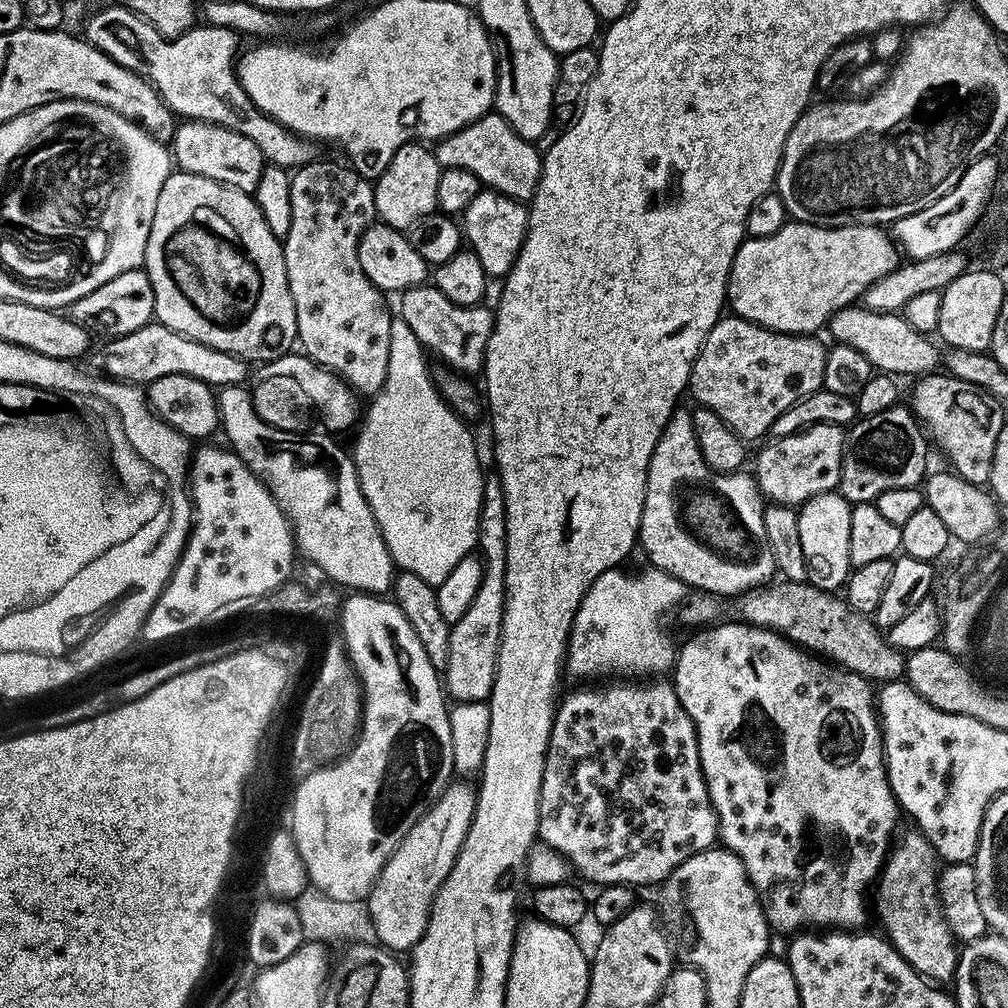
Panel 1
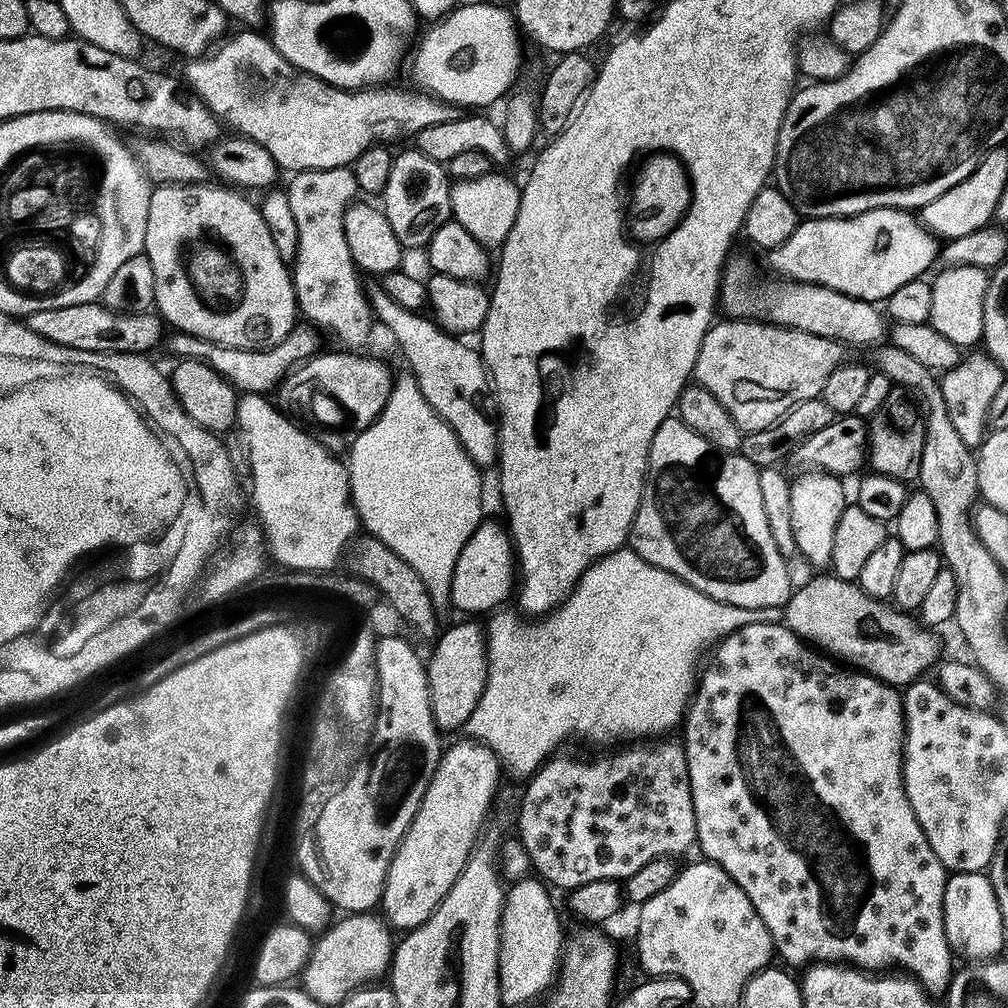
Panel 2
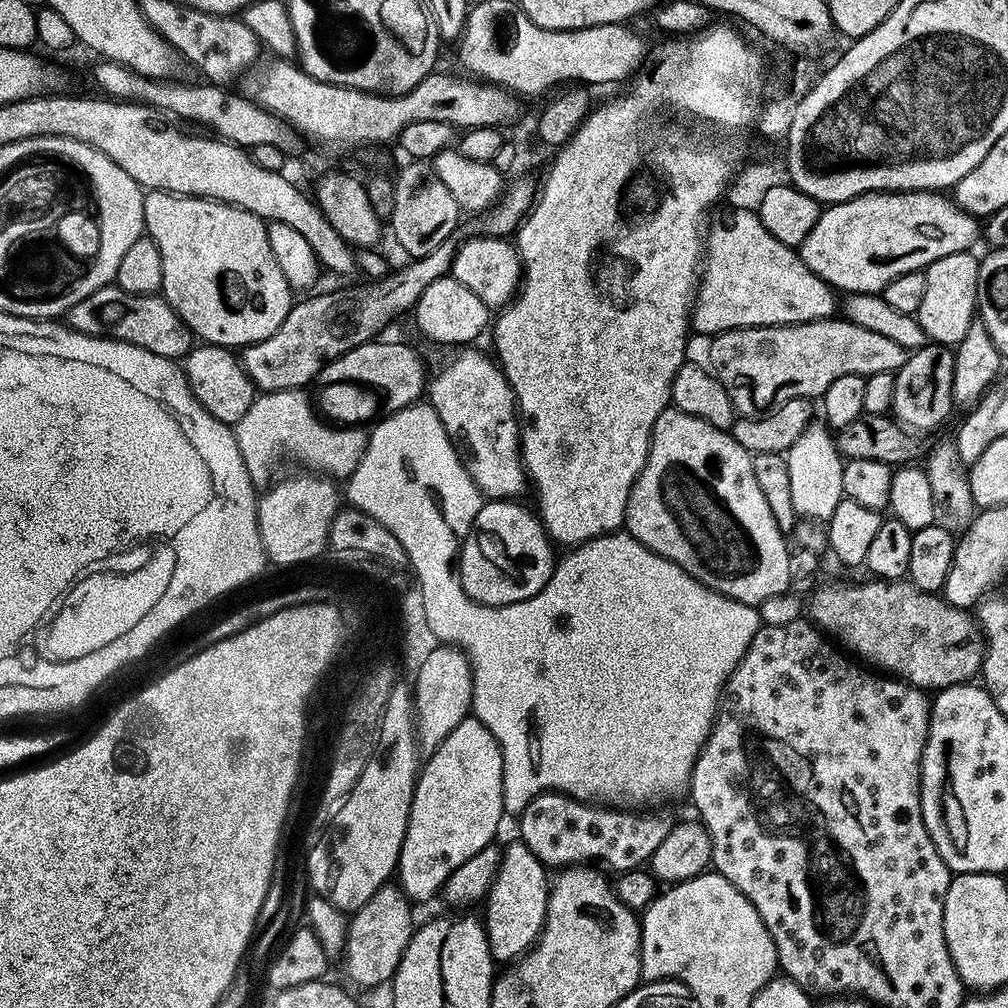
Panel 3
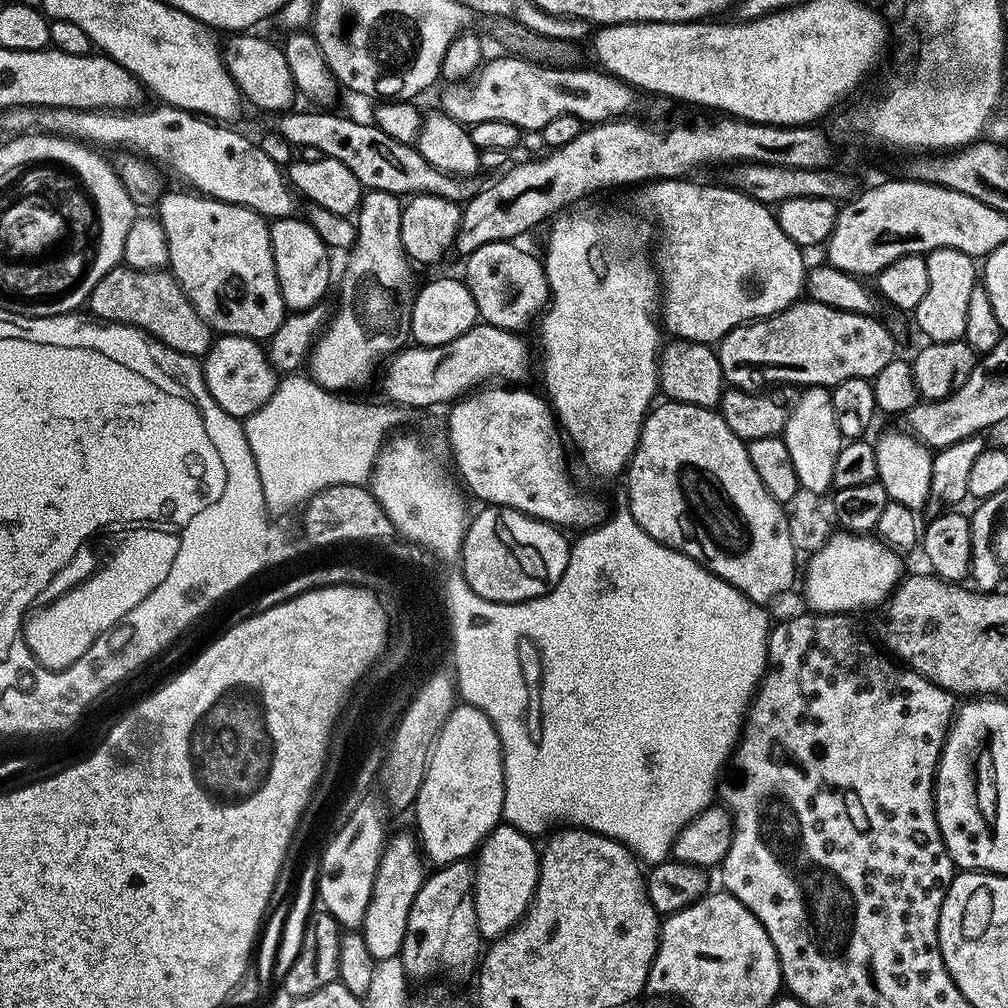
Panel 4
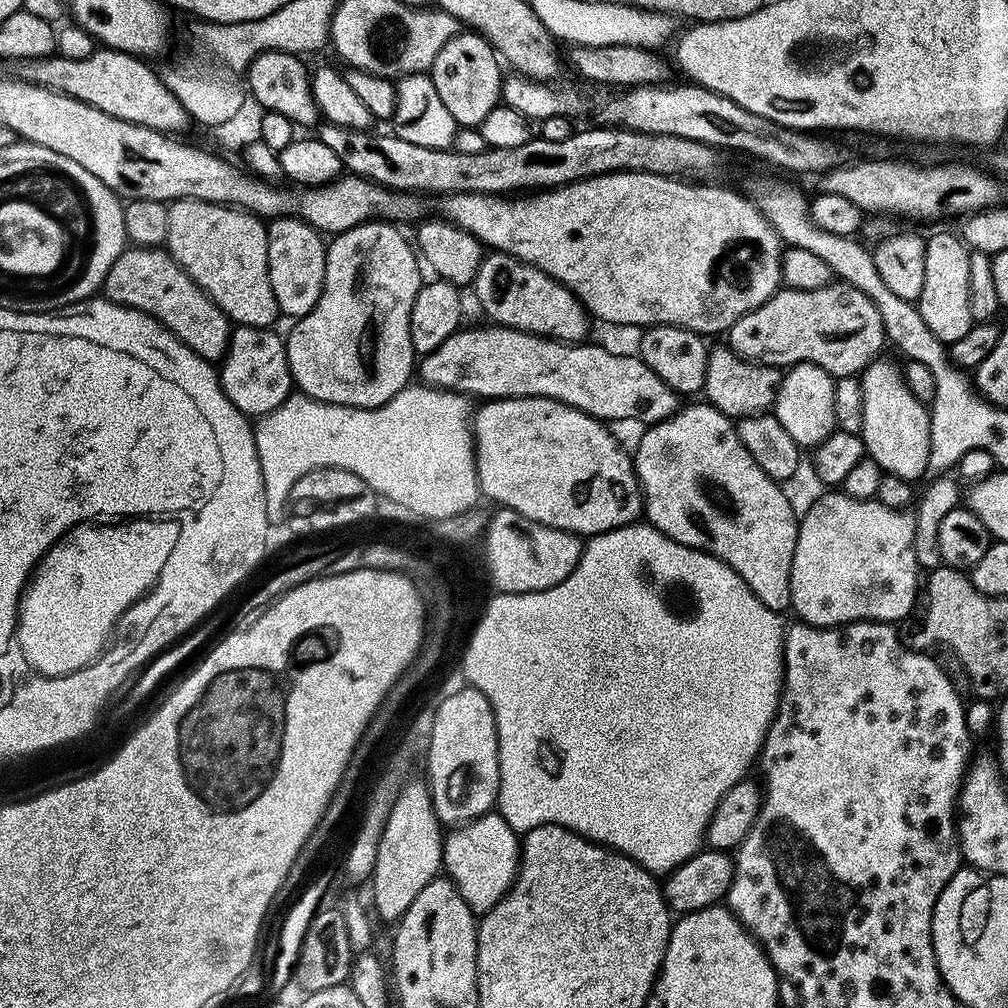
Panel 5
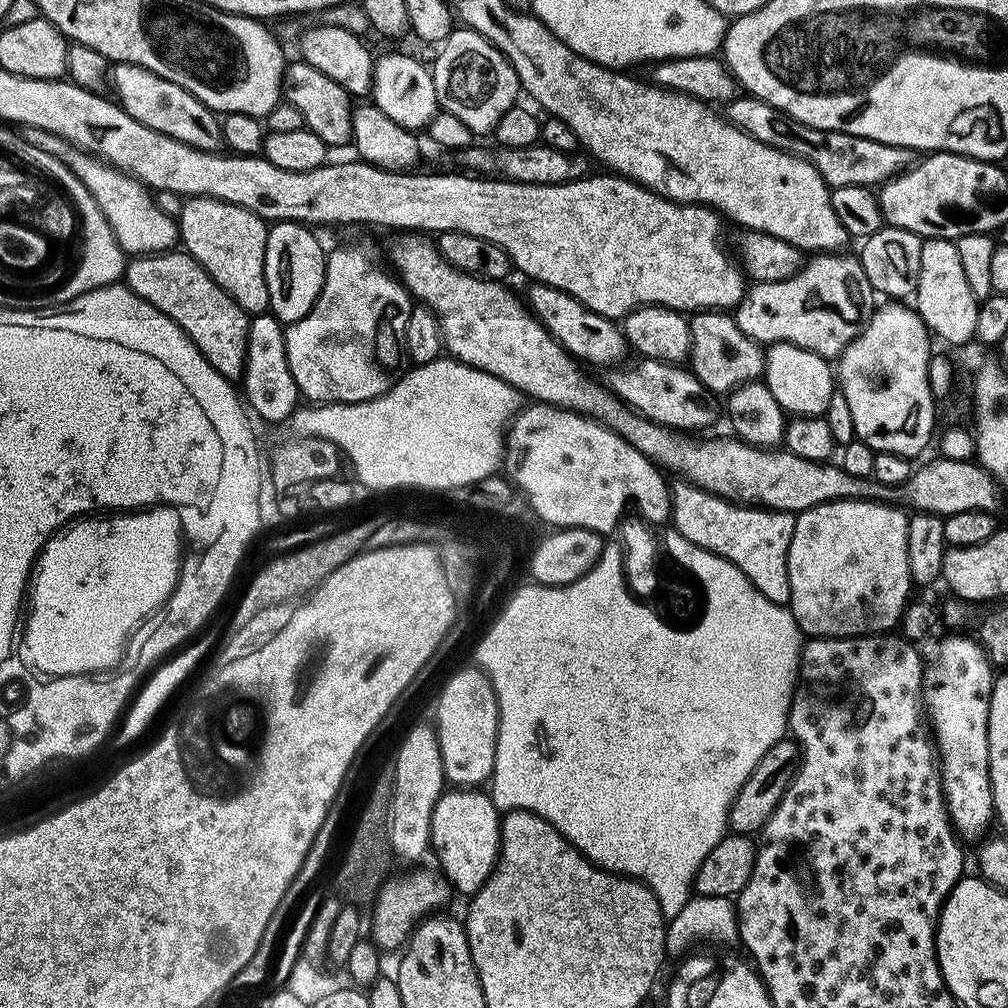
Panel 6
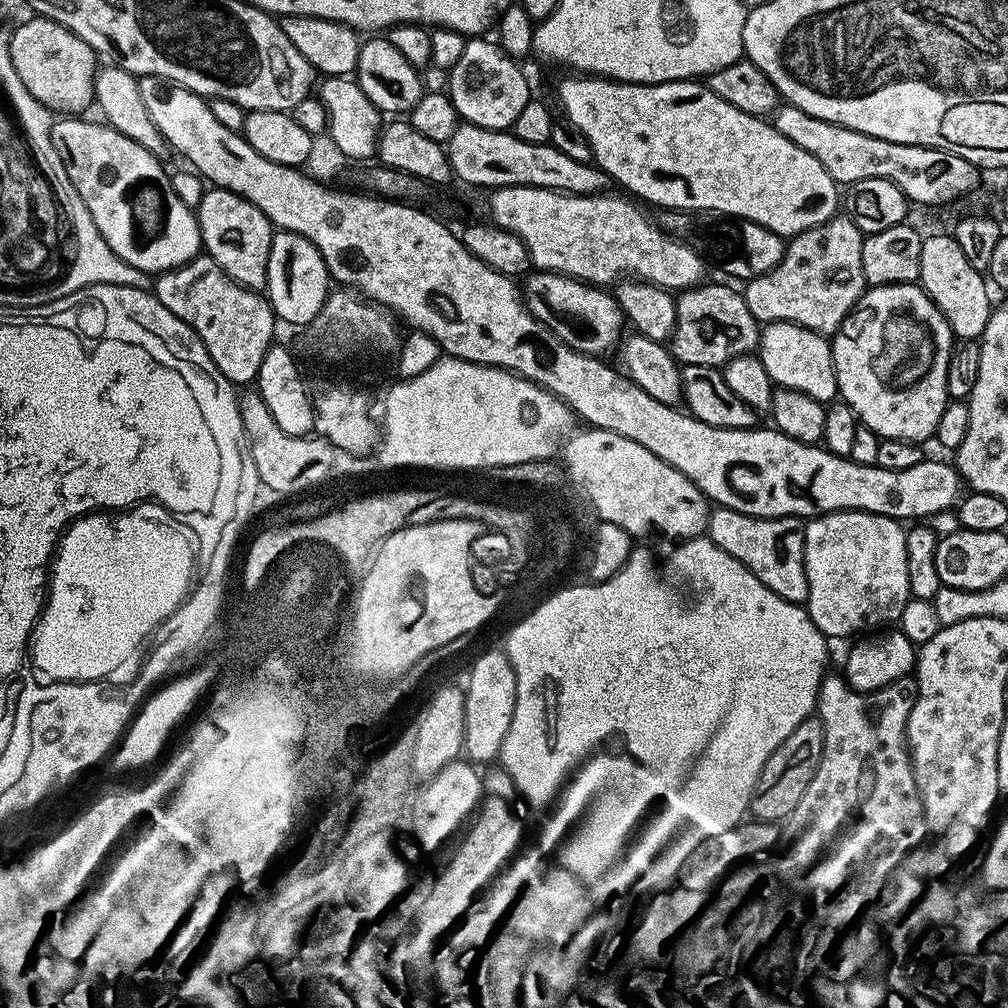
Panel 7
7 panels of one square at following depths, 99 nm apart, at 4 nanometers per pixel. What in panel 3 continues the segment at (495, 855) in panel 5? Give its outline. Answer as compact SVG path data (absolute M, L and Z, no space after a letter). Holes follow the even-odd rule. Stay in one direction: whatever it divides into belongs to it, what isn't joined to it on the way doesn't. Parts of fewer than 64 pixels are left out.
M513 842L508 849L503 849L500 869L496 871L494 882L488 888L482 911L482 923L488 935L493 961L507 966L519 960L535 944L544 928L549 891L549 869L538 862L534 854L530 854L525 844Z

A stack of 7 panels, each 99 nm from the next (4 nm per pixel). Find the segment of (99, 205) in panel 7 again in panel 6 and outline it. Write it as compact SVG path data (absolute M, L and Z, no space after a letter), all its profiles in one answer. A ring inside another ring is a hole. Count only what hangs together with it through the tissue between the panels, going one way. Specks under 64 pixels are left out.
M24 128L22 135L26 142L38 150L46 150L46 154L57 156L69 170L92 191L100 208L108 215L112 223L114 236L120 247L128 254L151 254L167 252L178 240L178 224L156 205L156 197L145 188L140 180L136 180L107 164L103 160L82 152L65 140L59 140L54 134L37 128Z

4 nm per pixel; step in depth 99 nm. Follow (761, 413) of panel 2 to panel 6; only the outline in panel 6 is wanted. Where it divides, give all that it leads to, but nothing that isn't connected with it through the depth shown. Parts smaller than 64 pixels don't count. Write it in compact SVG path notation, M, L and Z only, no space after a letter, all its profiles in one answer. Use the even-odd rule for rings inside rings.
M822 252L805 259L800 271L782 282L753 283L734 309L742 334L761 346L793 344L829 362L839 358L868 325L878 304L859 259L844 255L848 254Z

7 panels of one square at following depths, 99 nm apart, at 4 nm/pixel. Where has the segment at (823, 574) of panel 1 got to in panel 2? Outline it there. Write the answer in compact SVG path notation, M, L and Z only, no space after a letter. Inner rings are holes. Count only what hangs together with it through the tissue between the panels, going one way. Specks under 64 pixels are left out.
M815 470L805 471L800 477L792 480L790 490L790 514L794 517L794 542L796 551L802 557L805 556L816 570L824 570L831 565L832 551L834 550L834 526L838 526L838 518L842 518L842 510L846 507L844 500L844 488L841 477L831 476L828 472Z

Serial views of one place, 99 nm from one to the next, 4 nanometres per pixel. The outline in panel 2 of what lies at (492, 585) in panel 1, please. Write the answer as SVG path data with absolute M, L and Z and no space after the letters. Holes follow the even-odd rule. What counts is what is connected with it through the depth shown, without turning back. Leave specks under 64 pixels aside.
M464 618L461 624L452 624L435 637L432 657L427 657L428 689L430 706L436 727L448 734L455 728L463 729L468 723L478 698L482 698L488 677L488 645L486 628L483 623L475 624L475 619Z

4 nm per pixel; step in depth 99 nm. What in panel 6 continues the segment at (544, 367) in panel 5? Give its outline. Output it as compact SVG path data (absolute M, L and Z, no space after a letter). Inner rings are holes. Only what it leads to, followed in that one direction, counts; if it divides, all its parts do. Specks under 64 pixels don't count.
M643 358L637 361L609 371L612 373L606 381L607 387L621 403L647 420L685 434L695 433L695 428L708 428L715 422L717 397L687 367Z

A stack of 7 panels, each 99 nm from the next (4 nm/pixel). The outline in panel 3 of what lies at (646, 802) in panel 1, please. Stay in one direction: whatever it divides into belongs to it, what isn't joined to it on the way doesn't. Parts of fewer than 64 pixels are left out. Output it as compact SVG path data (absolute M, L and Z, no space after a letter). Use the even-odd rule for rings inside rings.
M540 792L518 813L518 840L549 870L593 864L613 868L616 874L631 872L647 865L654 850L662 846L662 838L670 834L673 817L656 811L660 810L621 810L599 802L576 800L563 792Z

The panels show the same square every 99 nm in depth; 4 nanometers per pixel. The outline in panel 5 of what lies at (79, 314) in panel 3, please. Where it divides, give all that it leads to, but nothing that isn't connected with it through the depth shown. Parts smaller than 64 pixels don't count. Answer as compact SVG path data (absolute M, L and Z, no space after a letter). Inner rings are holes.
M125 247L114 266L110 266L102 292L115 304L125 304L128 308L137 308L139 312L154 317L203 360L220 362L228 353L233 329L228 315L188 277L183 266L163 247Z

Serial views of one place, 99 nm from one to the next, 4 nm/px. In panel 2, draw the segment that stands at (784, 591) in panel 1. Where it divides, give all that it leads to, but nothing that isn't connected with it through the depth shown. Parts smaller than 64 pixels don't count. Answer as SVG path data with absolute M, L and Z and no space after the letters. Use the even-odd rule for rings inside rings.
M816 574L813 580L806 581L801 588L799 585L793 591L788 603L784 605L782 615L784 615L782 616L783 623L787 624L788 629L795 636L799 636L805 644L853 669L878 678L884 684L893 686L912 684L927 673L924 671L928 667L931 669L941 659L940 644L936 641L935 636L937 633L931 627L925 626L915 615L909 614L891 603L870 598L870 594L861 590L859 583L843 580L831 574Z

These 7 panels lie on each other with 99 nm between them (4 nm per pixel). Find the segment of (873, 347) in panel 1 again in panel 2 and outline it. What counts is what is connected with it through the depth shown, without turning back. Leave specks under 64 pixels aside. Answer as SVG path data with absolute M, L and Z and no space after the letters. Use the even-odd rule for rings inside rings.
M732 258L725 267L718 300L723 311L724 308L728 311L725 313L729 317L755 318L761 322L779 324L785 328L797 328L803 332L818 334L822 338L838 340L845 346L851 346L851 344L876 346L885 339L885 317L882 312L880 317L880 312L876 309L879 307L873 301L859 300L833 288L825 288L822 284L776 283L780 284L764 284L759 288L752 281L751 262Z

